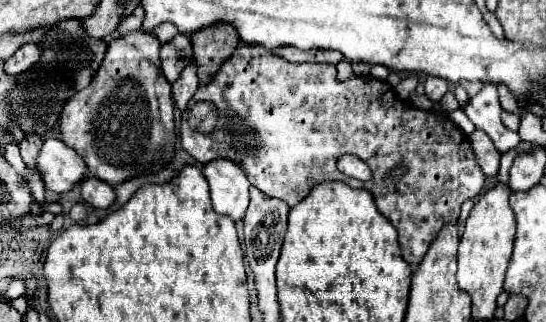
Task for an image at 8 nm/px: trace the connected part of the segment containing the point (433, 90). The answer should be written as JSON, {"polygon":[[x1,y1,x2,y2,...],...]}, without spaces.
{"polygon":[[427,76,427,80,425,80,425,96,427,96,429,100,439,102,447,90,449,90,447,82,443,82,443,80,437,78,437,76]]}

